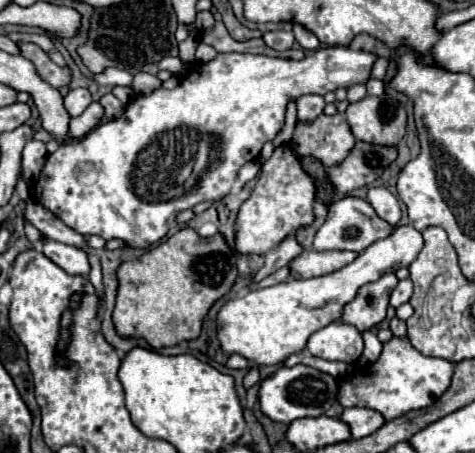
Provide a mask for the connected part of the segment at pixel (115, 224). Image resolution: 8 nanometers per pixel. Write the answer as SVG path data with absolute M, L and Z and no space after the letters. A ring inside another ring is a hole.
M347 46L319 48L303 60L237 52L217 54L205 64L195 64L195 68L181 78L177 88L159 88L151 94L141 94L127 104L121 118L99 124L99 128L91 130L83 140L61 144L57 152L47 156L39 182L31 188L31 196L37 192L37 202L83 236L97 234L105 240L123 240L129 248L149 248L169 232L181 210L189 210L199 202L221 200L231 192L239 168L245 162L257 160L263 144L273 140L281 130L289 102L303 94L319 92L323 96L339 86L349 88L367 82L373 62L375 54ZM335 70L341 70L341 82L331 78Z

